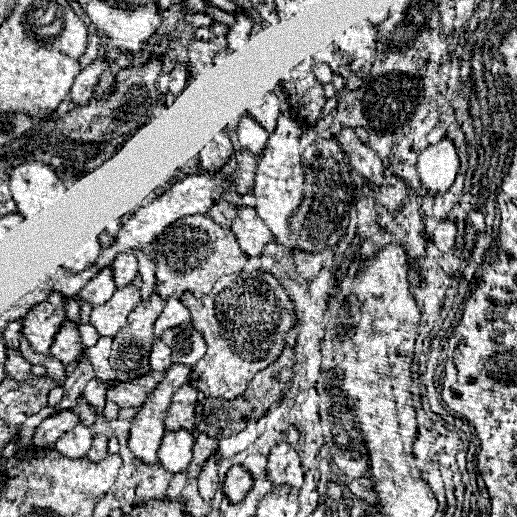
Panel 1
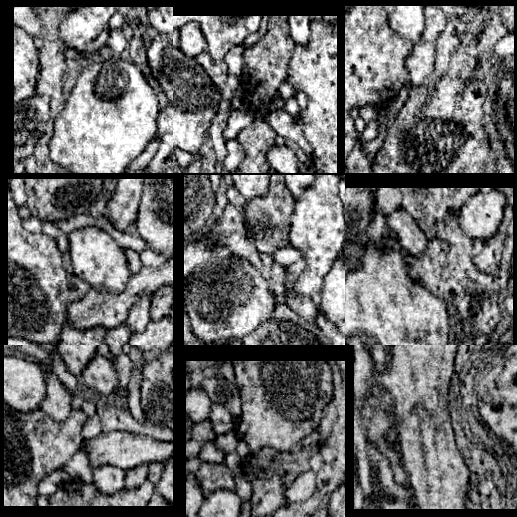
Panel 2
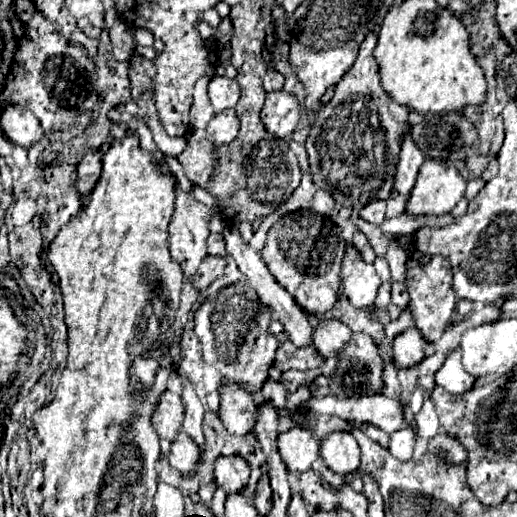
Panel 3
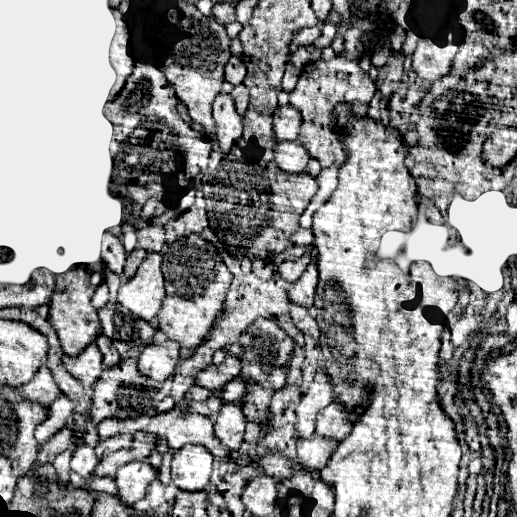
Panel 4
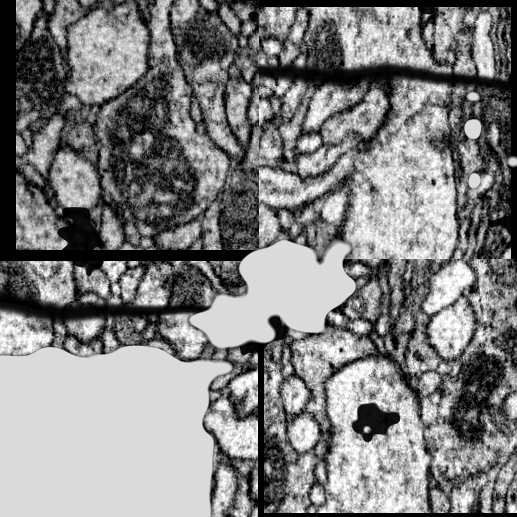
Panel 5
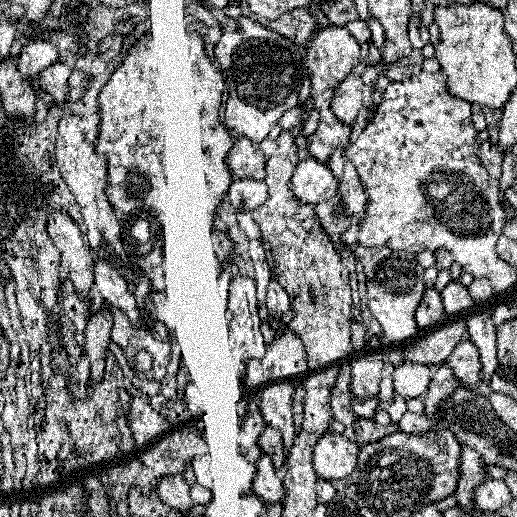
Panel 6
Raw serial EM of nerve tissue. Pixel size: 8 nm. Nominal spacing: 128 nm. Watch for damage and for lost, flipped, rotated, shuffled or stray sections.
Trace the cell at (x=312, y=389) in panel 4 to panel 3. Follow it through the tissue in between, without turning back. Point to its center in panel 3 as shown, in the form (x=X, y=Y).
(x=192, y=427)

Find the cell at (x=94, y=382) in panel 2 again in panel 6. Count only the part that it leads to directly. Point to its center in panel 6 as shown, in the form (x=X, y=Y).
(x=464, y=360)

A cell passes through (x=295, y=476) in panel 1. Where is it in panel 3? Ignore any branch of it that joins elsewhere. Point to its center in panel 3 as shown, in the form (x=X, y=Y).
(x=168, y=417)

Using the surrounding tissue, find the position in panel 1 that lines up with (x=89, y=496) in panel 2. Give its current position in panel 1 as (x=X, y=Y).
(x=56, y=466)

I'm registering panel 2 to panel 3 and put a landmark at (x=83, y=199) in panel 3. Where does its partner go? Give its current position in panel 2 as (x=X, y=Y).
(x=430, y=273)

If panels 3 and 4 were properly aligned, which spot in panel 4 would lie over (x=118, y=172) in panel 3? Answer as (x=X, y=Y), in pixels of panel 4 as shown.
(x=385, y=202)

